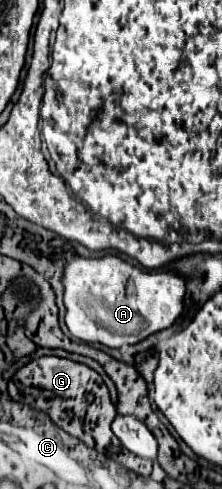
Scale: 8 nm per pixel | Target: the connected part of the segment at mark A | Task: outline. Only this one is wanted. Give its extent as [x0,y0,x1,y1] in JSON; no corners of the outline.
[63,254,187,347]

